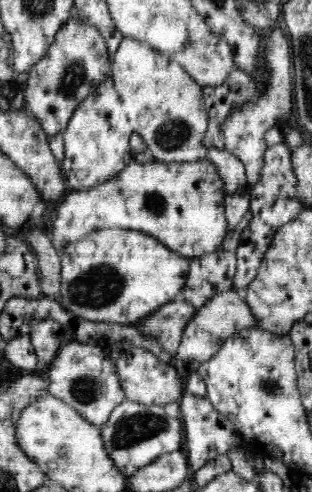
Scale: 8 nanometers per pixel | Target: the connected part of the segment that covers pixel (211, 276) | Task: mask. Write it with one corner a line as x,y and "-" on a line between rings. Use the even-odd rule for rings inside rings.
251,210
243,216
243,219
231,230
228,231
226,238
223,239
222,246
213,254
207,254
199,263
192,263
189,275
183,289
179,293
180,299
186,299
193,307
203,307
212,297
231,291
233,287
233,276
236,268
236,249
239,245
241,232
249,225
252,220
253,212

